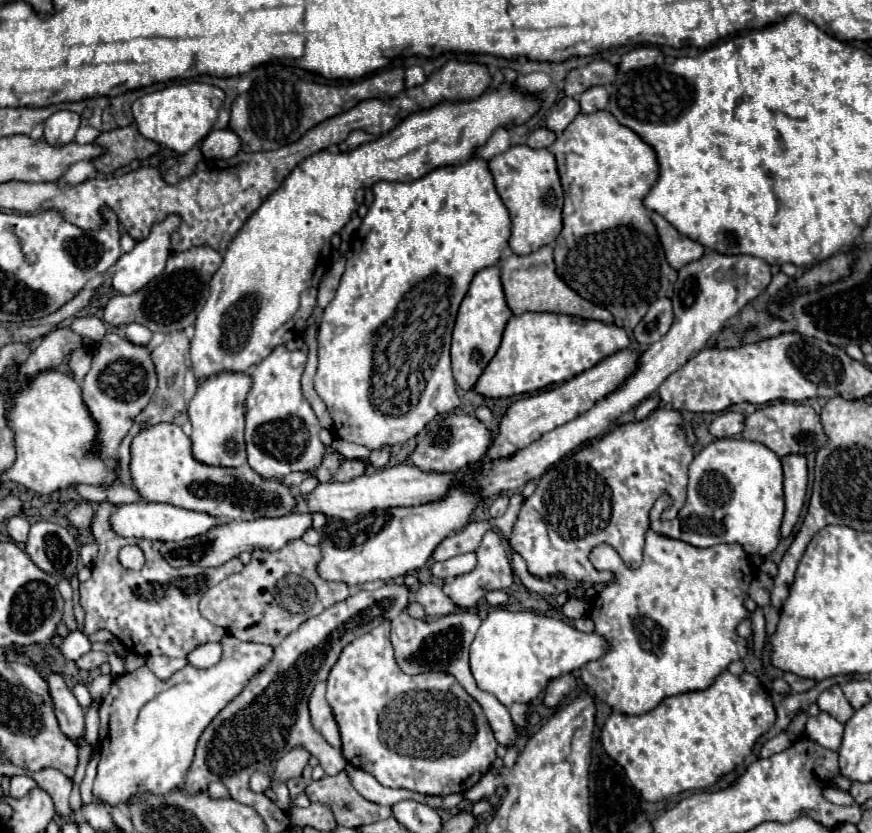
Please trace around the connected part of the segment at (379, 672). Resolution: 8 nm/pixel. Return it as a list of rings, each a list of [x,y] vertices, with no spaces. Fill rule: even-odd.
[[[384,621],[384,625],[378,625],[370,633],[346,645],[328,675],[326,699],[340,729],[342,753],[348,763],[368,771],[384,787],[410,789],[436,797],[466,793],[488,773],[492,761],[496,759],[498,743],[492,735],[490,723],[480,705],[458,685],[452,675],[422,673],[410,677],[400,673],[388,633],[390,621]]]

